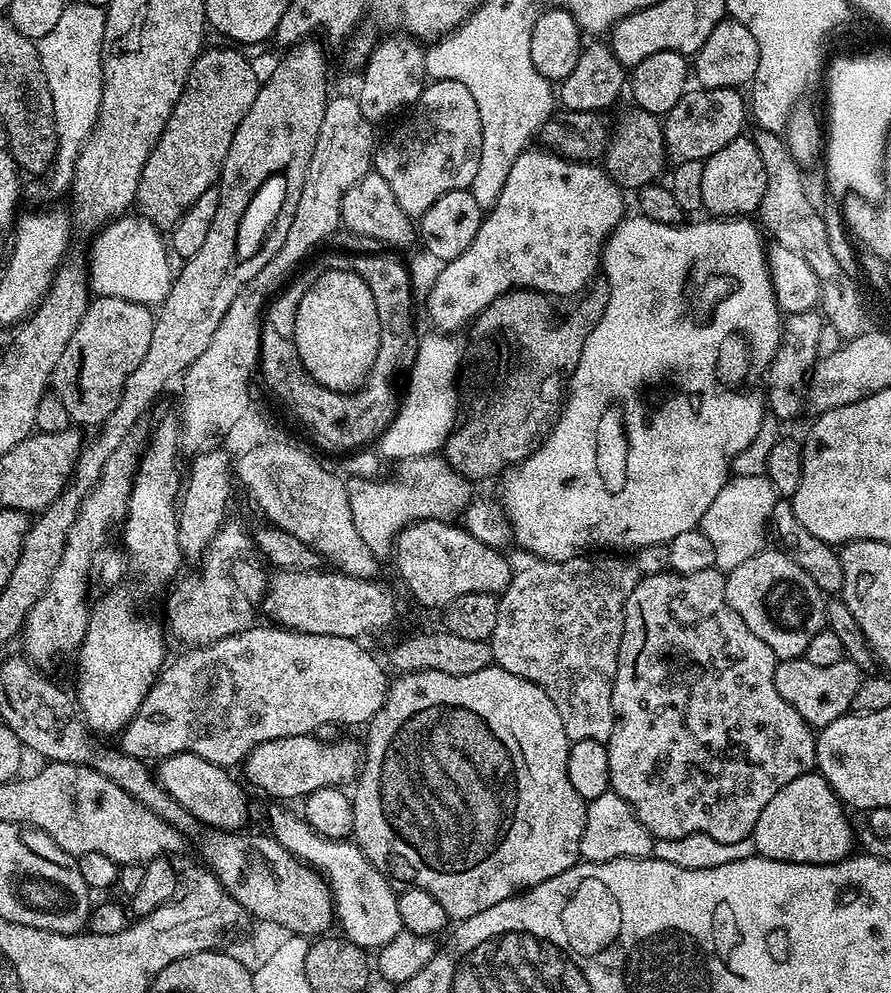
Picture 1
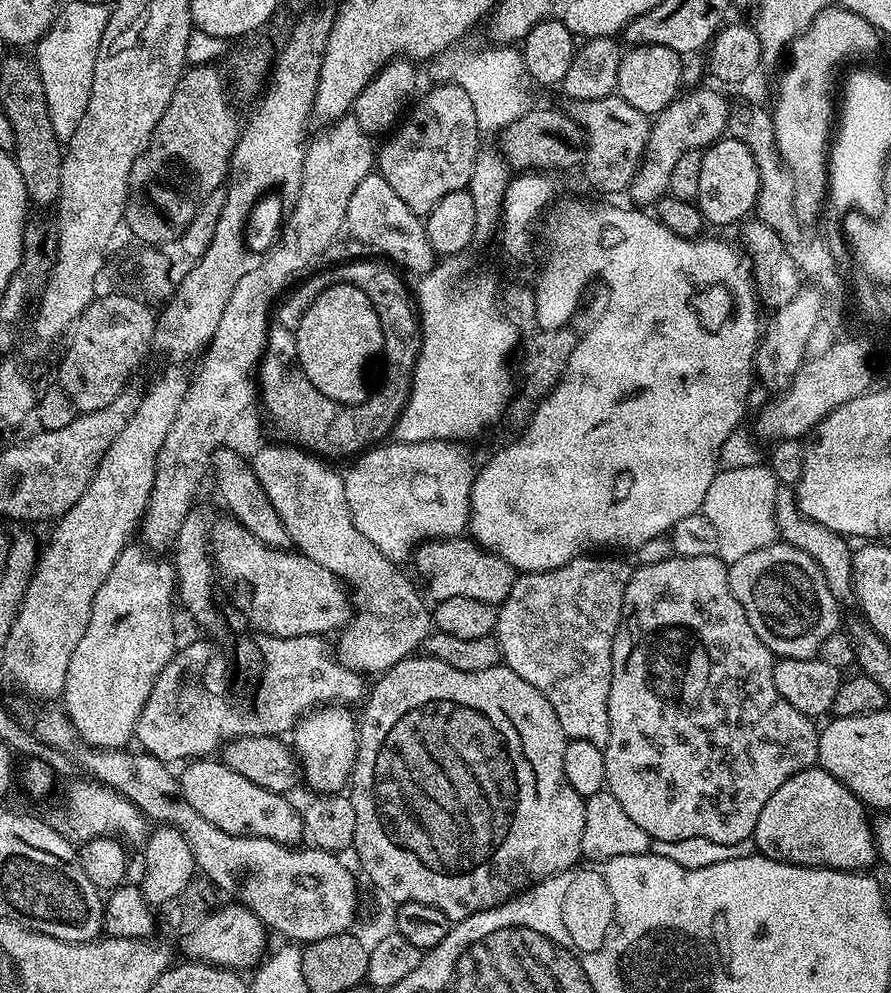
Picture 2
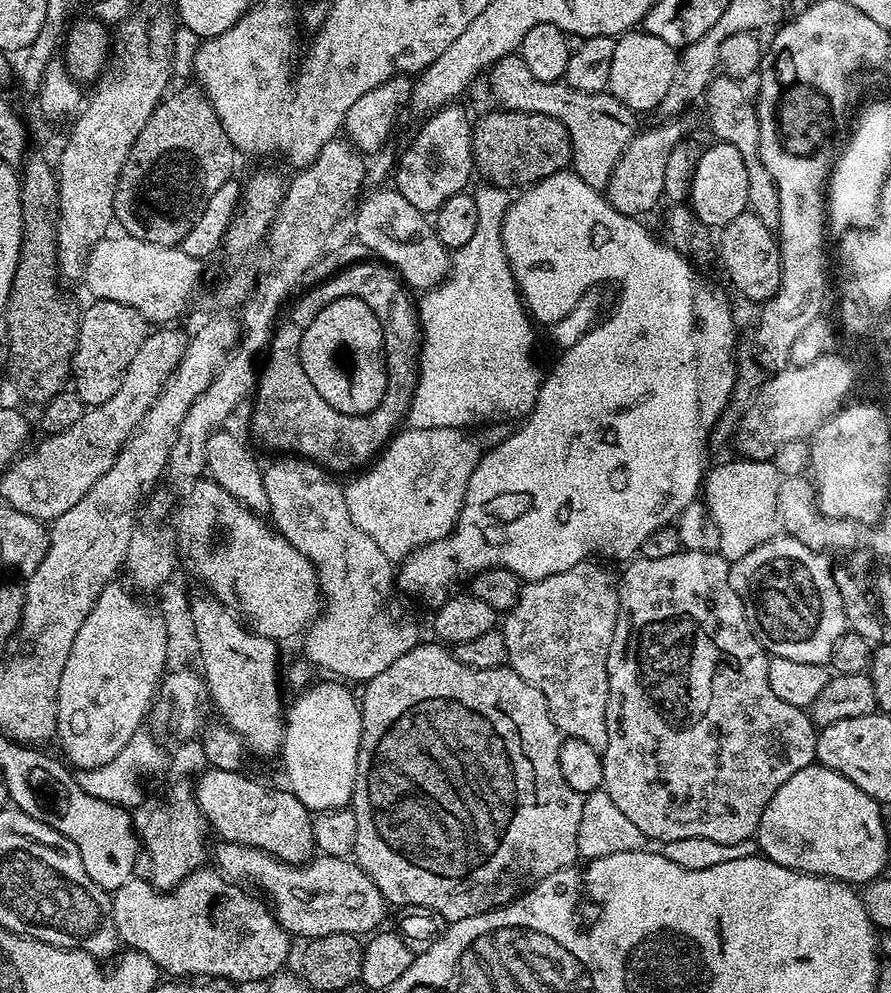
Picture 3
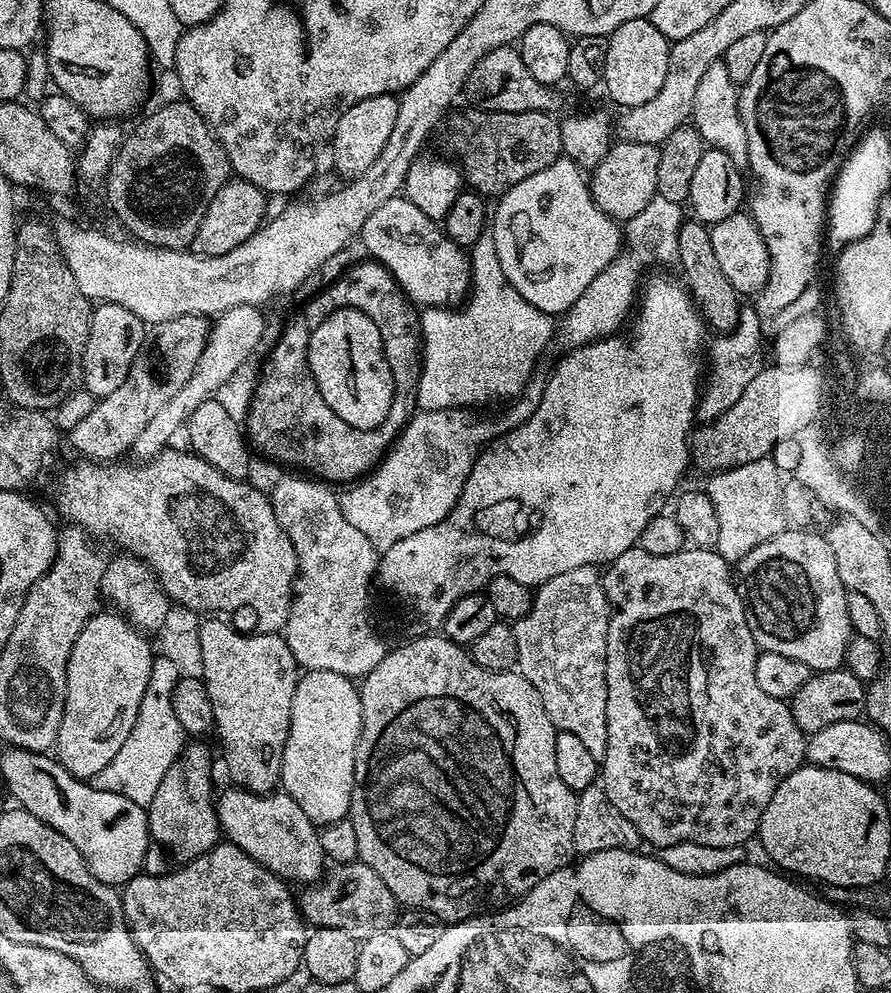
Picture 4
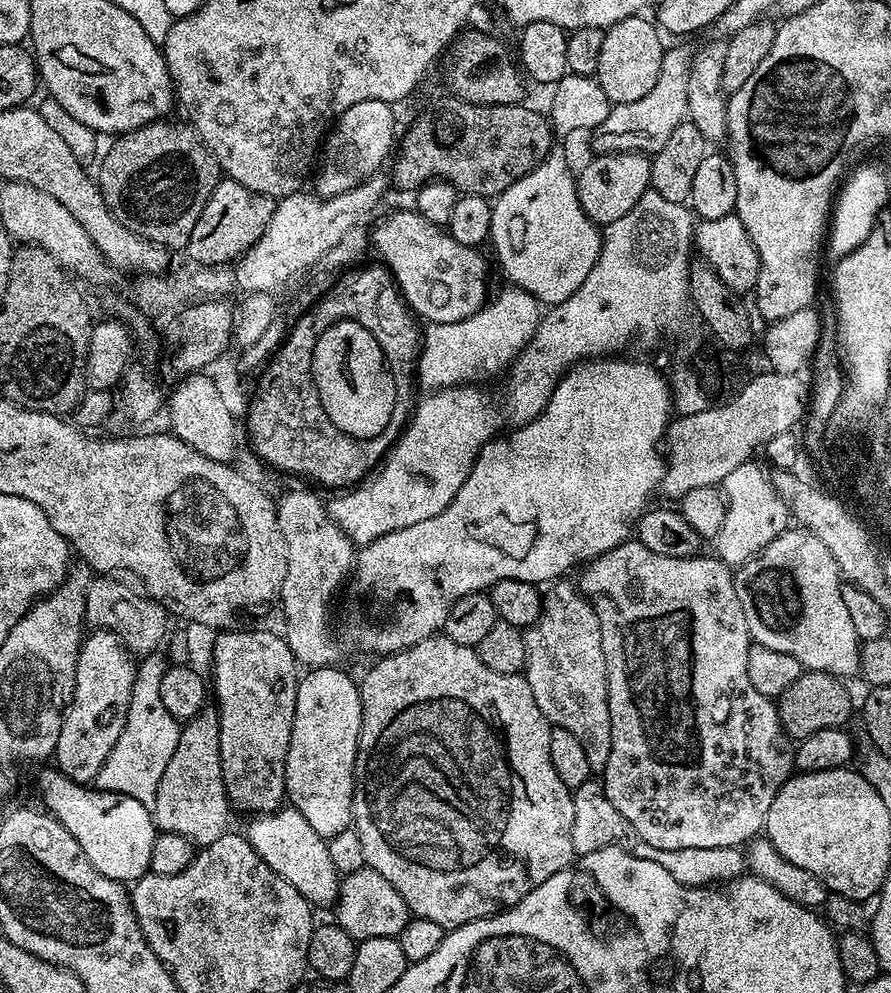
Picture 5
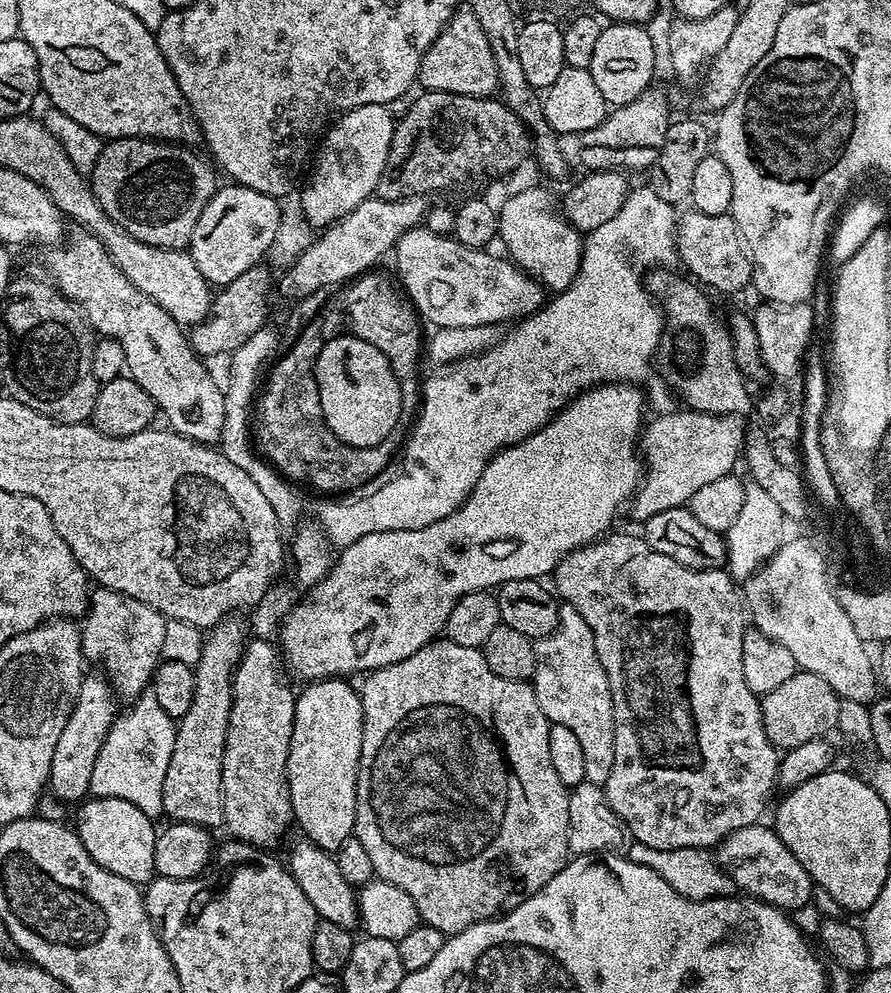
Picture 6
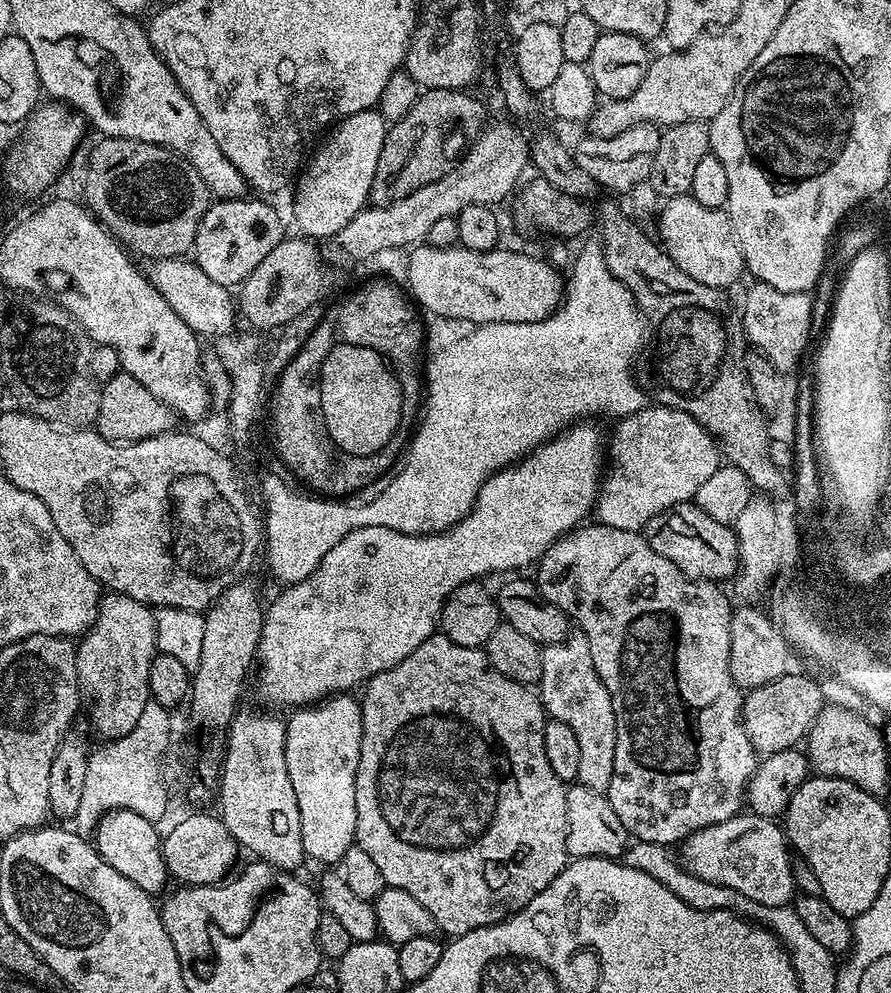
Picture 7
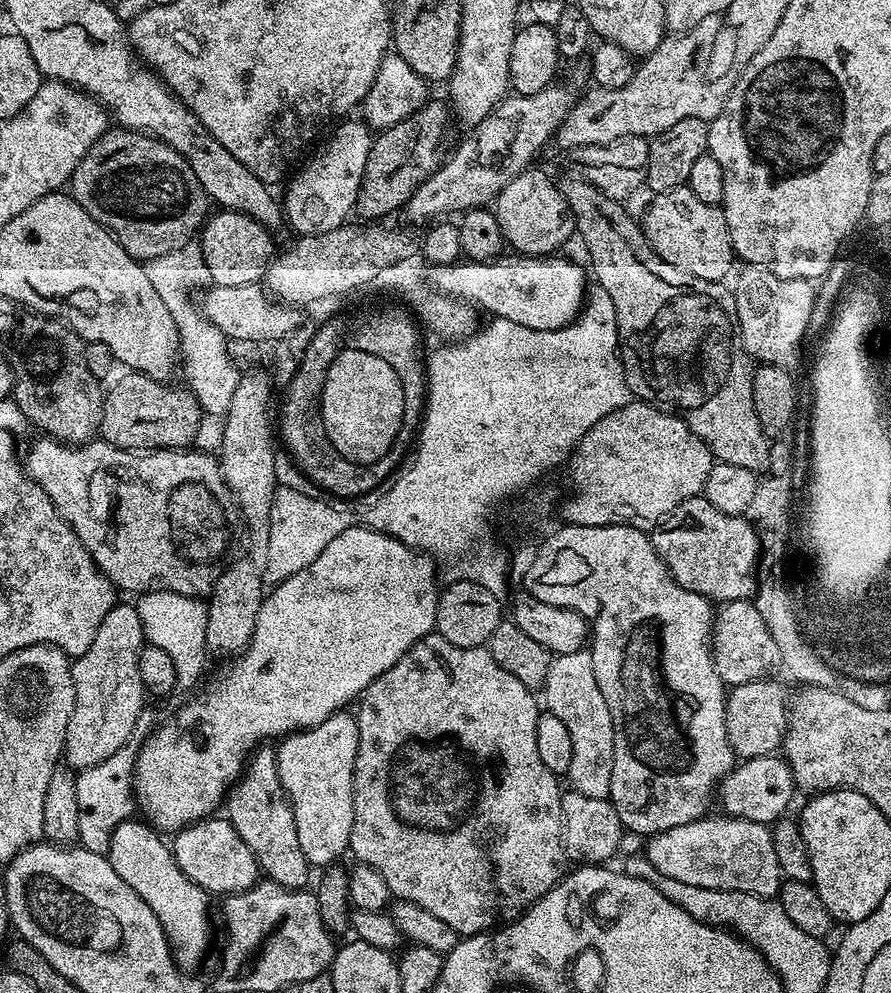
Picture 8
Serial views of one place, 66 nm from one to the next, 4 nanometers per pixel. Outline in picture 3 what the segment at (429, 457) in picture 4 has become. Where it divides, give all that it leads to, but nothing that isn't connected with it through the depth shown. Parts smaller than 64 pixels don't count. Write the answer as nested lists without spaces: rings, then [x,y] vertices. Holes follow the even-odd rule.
[[[496,422],[487,429],[488,440],[483,431],[467,428],[414,428],[405,427],[397,431],[386,447],[377,455],[367,470],[361,471],[357,480],[352,480],[343,489],[346,507],[355,526],[368,534],[375,545],[393,562],[402,562],[411,552],[423,544],[449,536],[456,527],[456,519],[464,505],[466,486],[470,486],[470,474],[484,457],[489,445],[501,444],[510,431],[509,425]]]

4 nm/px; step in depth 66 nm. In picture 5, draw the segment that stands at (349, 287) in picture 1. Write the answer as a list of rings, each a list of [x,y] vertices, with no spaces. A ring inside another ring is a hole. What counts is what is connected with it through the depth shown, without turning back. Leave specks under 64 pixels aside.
[[[340,320],[336,324],[329,324],[316,337],[314,354],[312,355],[312,373],[318,390],[318,398],[322,402],[322,410],[348,436],[356,440],[372,440],[390,422],[390,414],[394,414],[396,405],[396,387],[392,372],[388,369],[388,359],[384,356],[382,346],[366,326],[353,320]]]

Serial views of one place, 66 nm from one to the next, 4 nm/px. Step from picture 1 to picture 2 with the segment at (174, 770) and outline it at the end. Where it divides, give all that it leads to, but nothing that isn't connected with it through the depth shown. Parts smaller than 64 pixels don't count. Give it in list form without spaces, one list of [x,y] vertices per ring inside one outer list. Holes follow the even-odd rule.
[[[196,758],[185,763],[183,768],[184,773],[181,771],[178,779],[186,802],[190,802],[206,822],[214,822],[218,830],[226,830],[226,834],[235,836],[270,838],[288,847],[303,841],[303,815],[292,806],[287,795],[262,790],[262,786],[250,782],[250,778],[242,778],[242,774],[230,770],[220,758]]]

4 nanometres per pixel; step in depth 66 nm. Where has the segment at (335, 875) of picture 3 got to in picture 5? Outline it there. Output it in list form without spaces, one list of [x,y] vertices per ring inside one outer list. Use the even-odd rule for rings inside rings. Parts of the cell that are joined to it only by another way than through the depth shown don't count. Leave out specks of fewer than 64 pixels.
[[[363,867],[356,872],[349,872],[340,881],[340,893],[336,896],[334,905],[335,923],[345,928],[352,939],[359,942],[370,938],[399,937],[410,919],[410,913],[402,894],[382,878],[373,868]]]

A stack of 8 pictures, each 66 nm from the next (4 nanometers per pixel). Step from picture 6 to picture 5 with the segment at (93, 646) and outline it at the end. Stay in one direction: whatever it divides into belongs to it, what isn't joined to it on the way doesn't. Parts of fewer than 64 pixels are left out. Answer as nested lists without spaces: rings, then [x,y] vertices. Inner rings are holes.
[[[112,574],[97,575],[88,588],[84,619],[93,629],[115,634],[133,657],[141,658],[161,647],[160,643],[168,632],[170,613],[163,604],[153,600],[139,587],[131,588],[127,582],[127,579]]]

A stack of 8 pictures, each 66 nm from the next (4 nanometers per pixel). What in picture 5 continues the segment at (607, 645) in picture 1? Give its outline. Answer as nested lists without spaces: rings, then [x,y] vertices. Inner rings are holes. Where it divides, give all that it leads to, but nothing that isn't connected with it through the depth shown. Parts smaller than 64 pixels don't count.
[[[560,578],[551,585],[549,592],[543,593],[544,605],[540,616],[529,628],[523,629],[526,642],[526,662],[522,673],[534,690],[534,702],[542,710],[553,728],[570,730],[590,762],[593,773],[603,773],[606,762],[610,762],[610,706],[608,705],[608,675],[606,674],[606,654],[602,654],[602,626],[598,626],[598,614],[583,592],[568,578]]]

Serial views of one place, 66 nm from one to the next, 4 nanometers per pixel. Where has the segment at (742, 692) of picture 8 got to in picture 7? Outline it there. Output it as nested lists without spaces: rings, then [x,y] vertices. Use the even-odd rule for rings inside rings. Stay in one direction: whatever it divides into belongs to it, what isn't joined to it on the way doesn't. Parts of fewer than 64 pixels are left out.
[[[792,675],[779,676],[774,682],[751,689],[743,697],[740,719],[744,722],[744,729],[754,750],[761,757],[797,747],[812,729],[817,714],[826,706],[824,690],[819,683],[815,684],[808,676]]]

